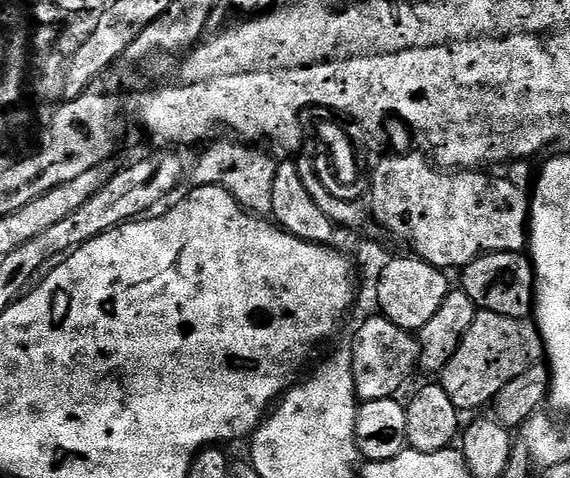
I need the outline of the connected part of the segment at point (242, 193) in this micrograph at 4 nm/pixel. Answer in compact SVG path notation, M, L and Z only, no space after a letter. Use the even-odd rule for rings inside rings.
M236 138L228 139L232 140L214 141L215 139L213 139L207 145L209 148L197 158L196 164L194 160L190 168L190 180L193 180L191 183L196 186L218 184L221 188L225 188L231 196L236 197L241 208L253 214L271 213L277 161L271 160L260 149L263 147L253 146L251 143L241 142Z

